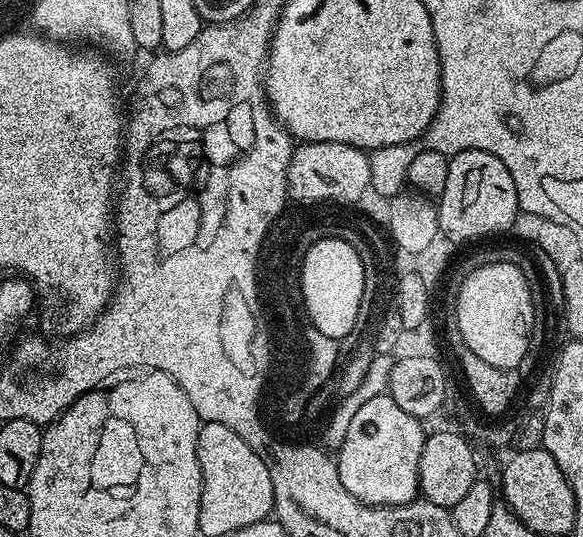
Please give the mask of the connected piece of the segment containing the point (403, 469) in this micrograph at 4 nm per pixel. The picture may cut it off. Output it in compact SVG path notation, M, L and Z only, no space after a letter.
M391 396L367 399L355 411L355 419L351 419L351 427L347 427L347 435L335 453L343 487L362 505L405 505L414 500L419 493L419 455L423 455L427 436L427 429L421 425Z

